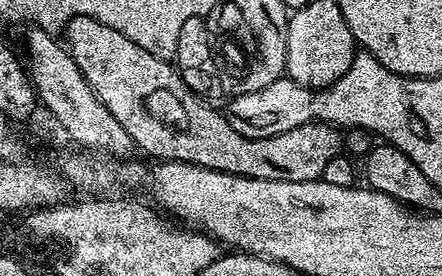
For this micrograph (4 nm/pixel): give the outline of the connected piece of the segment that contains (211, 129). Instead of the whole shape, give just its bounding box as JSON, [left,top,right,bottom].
[66,16,342,182]

